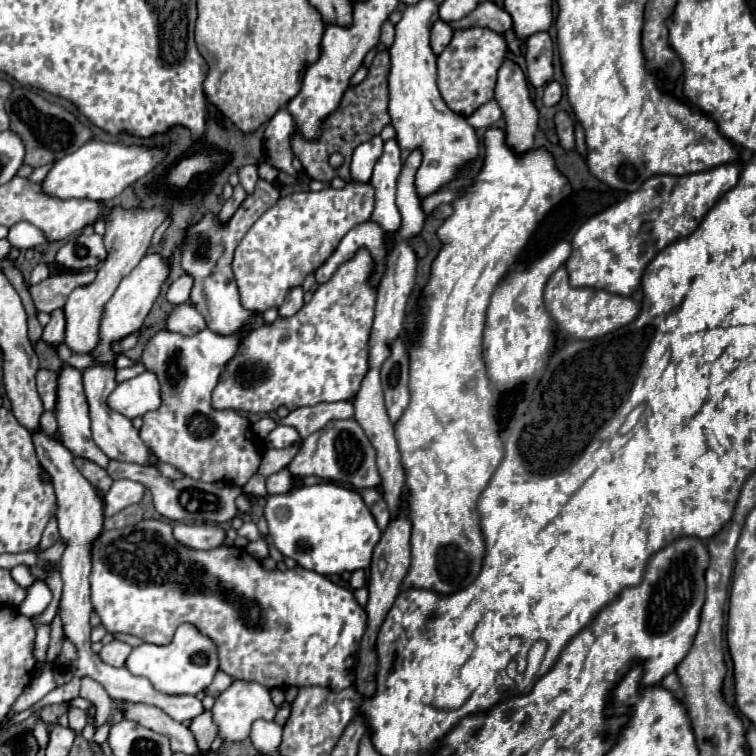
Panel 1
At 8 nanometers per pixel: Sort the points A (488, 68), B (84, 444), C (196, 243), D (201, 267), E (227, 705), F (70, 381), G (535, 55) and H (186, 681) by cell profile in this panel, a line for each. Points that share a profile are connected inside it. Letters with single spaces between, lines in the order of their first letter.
A
B F
C D
E
G
H

